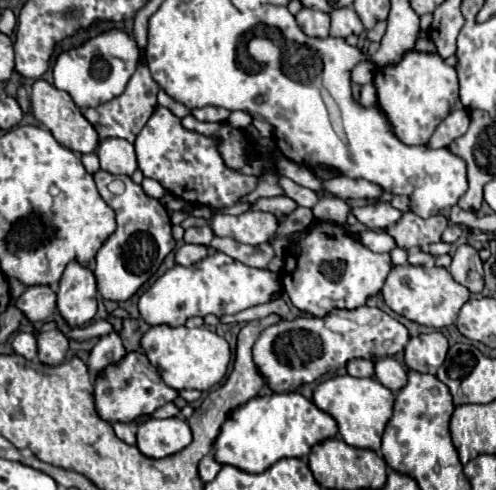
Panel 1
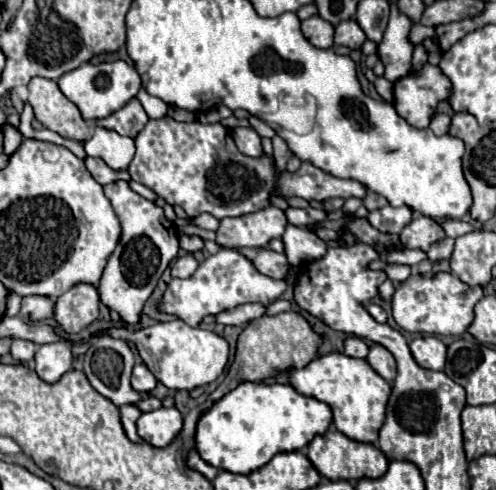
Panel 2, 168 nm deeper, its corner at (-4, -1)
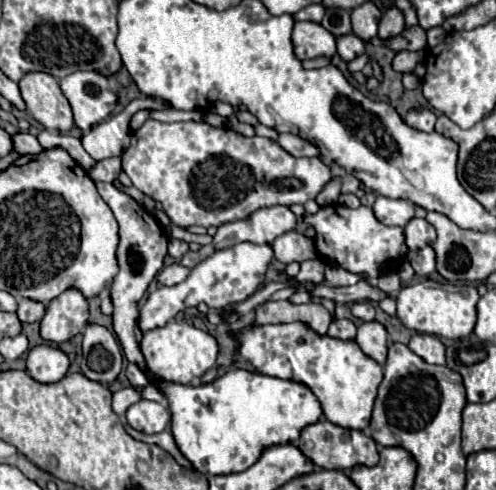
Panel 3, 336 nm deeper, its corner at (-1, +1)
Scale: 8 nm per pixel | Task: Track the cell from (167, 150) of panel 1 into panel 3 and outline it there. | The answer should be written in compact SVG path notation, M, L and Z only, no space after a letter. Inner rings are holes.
M147 119L137 131L131 133L131 145L121 155L123 171L129 175L133 185L145 195L159 201L171 219L171 223L189 227L219 227L227 221L249 217L261 207L293 205L315 199L317 193L333 179L333 171L319 157L293 157L279 143L265 137L243 137L229 127L211 127L209 123L161 123Z

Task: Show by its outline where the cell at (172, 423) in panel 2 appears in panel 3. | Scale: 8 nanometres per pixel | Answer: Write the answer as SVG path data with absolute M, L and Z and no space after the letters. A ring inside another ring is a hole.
M141 399L127 411L127 421L135 431L161 433L171 423L171 413L165 405Z

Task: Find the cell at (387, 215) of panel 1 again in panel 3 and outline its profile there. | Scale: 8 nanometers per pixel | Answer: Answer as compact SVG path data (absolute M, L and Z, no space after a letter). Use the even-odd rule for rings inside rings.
M377 195L377 201L373 203L373 213L383 225L405 227L415 217L415 207L403 199L387 199Z

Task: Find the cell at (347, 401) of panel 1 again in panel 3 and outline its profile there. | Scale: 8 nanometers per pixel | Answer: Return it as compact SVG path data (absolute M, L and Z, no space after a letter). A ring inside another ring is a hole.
M281 323L243 329L235 335L237 351L259 373L279 379L293 379L307 385L323 407L323 415L343 429L365 431L373 413L377 389L383 381L383 369L367 357L355 341L341 341L329 335L319 337L303 323Z

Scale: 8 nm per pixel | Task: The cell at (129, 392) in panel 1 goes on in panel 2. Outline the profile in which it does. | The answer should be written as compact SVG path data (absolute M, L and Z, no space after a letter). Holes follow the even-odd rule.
M136 361L134 365L134 373L132 373L132 387L138 391L138 393L148 393L156 387L156 377L148 371L148 367L140 361Z

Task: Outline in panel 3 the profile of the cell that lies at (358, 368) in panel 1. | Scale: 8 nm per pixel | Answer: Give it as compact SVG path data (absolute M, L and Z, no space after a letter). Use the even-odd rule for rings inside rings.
M335 319L331 323L327 335L335 337L335 339L341 339L341 341L353 341L357 337L357 327L351 321L347 321L347 319L343 319L343 321Z

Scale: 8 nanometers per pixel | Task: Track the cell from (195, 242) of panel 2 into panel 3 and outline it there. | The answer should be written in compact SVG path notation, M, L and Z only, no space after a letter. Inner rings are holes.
M171 239L171 241L169 241L169 255L171 255L171 257L181 259L187 251L189 251L189 243L179 241L179 239Z

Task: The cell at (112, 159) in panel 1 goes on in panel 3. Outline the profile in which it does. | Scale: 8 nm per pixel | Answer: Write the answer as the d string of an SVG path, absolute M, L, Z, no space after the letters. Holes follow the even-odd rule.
M129 103L121 113L105 119L103 123L95 125L81 137L85 151L95 161L101 161L107 157L121 157L125 153L131 139L131 129L129 129L129 121L133 117L131 109L133 107Z

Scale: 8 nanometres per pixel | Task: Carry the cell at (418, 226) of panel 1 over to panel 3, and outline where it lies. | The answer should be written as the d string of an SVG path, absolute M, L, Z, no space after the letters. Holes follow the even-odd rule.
M411 219L405 227L403 227L403 233L405 233L405 245L411 249L411 251L417 251L417 249L423 249L425 245L433 243L437 239L437 233L433 229L433 225L429 225L427 219Z

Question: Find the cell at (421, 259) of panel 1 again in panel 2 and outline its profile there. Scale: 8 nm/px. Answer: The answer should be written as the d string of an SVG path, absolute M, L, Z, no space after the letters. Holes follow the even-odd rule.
M386 265L386 267L384 267L384 273L388 275L388 279L390 279L392 283L402 283L402 281L408 279L410 267L408 267L408 265Z

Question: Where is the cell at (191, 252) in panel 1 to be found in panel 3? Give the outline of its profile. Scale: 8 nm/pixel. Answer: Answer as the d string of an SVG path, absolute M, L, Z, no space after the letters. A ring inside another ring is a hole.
M173 263L173 265L165 267L165 269L159 273L157 279L159 279L161 285L177 285L177 283L181 283L187 275L189 275L189 269L187 269L187 267L183 267L181 263Z

